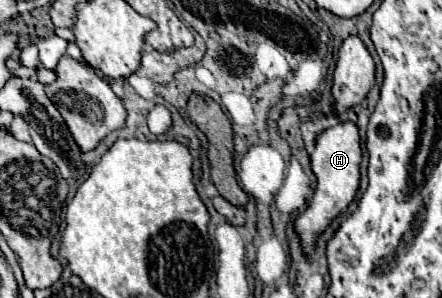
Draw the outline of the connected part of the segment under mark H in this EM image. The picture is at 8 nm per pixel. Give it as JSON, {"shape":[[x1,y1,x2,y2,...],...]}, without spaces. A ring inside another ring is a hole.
{"shape":[[348,120,348,122,338,122,336,126,324,130,316,140,316,148,310,154,310,158,312,158,312,170,318,178,318,186,314,190,314,196,312,196,308,208,296,220,296,232,300,234,302,250,306,254,312,252,314,242,320,236,320,232,324,232,328,228,328,224,352,202,352,198,358,190,360,162,362,162,358,126]]}

